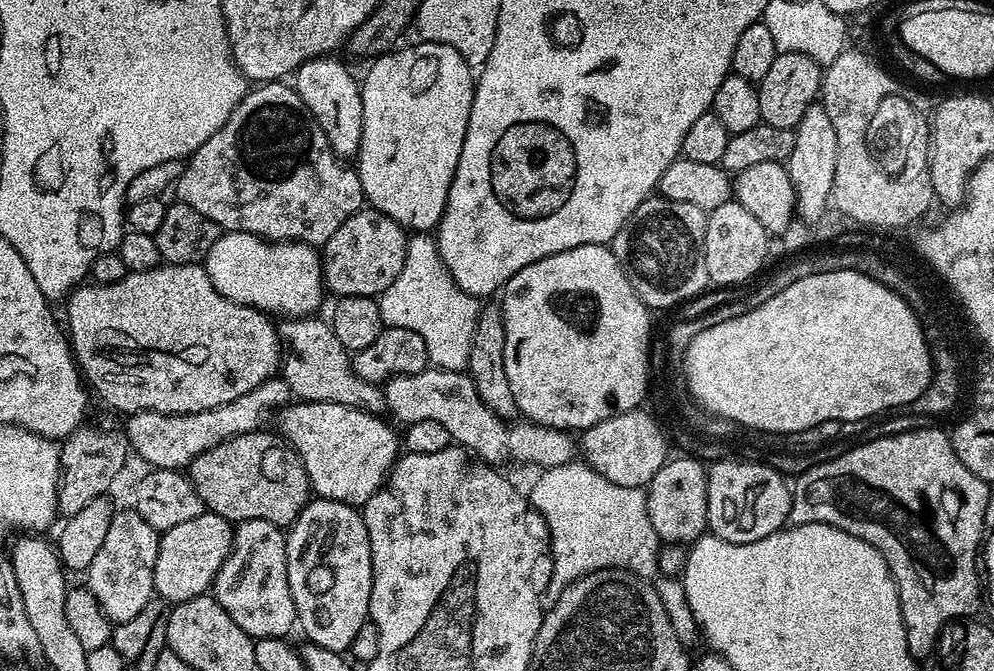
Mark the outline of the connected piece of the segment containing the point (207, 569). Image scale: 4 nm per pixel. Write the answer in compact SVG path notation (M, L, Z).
M205 511L162 533L158 562L154 562L155 595L175 606L190 598L205 595L216 580L224 559L232 552L234 525L231 520Z

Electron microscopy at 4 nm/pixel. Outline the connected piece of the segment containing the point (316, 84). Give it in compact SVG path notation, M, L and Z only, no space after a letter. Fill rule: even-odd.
M331 55L315 56L300 65L294 73L294 87L302 98L306 110L322 126L322 134L326 134L326 142L341 158L355 157L362 142L362 94L361 81L348 73L348 68L340 60L332 60Z

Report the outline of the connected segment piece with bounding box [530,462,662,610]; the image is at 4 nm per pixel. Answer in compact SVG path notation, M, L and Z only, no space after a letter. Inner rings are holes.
M583 462L546 468L539 475L532 484L530 504L546 522L552 548L552 573L540 599L541 609L552 608L566 586L598 570L618 568L645 582L659 573L662 541L650 526L645 489L614 486L610 478L602 478Z

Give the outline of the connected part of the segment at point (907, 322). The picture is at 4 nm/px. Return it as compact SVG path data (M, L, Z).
M840 268L833 272L810 274L809 277L800 278L793 282L781 293L769 298L756 309L738 317L729 318L718 326L704 329L689 344L684 352L682 370L684 370L683 383L686 385L687 395L705 411L713 416L722 416L734 421L744 430L755 430L765 434L770 432L797 432L810 430L810 426L818 426L822 422L831 420L867 421L870 416L876 416L887 408L900 408L903 404L912 406L916 399L927 390L932 381L933 365L932 352L929 348L929 339L926 335L925 325L920 325L920 316L911 305L899 296L894 289L880 284L875 276L868 276L864 272L857 272L855 268Z

